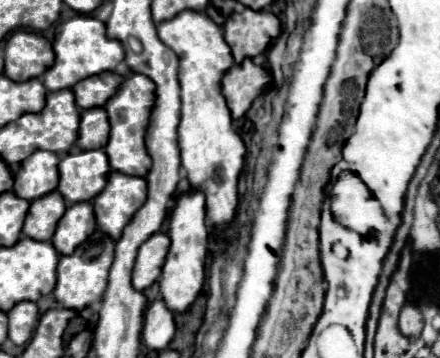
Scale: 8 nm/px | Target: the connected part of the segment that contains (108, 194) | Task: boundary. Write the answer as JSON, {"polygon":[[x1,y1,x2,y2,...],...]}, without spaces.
{"polygon":[[111,171,107,187,93,199,99,229,119,241,123,227,145,203,145,197,147,181,143,177,129,177,125,173]]}

